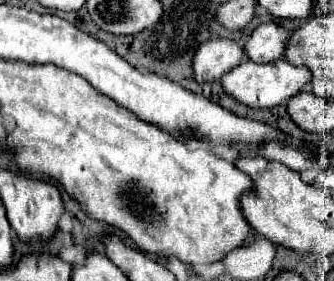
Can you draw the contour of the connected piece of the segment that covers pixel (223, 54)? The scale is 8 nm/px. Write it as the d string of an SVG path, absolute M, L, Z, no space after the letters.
M216 38L200 44L192 58L196 82L216 82L220 76L236 68L244 60L242 46L228 38Z

